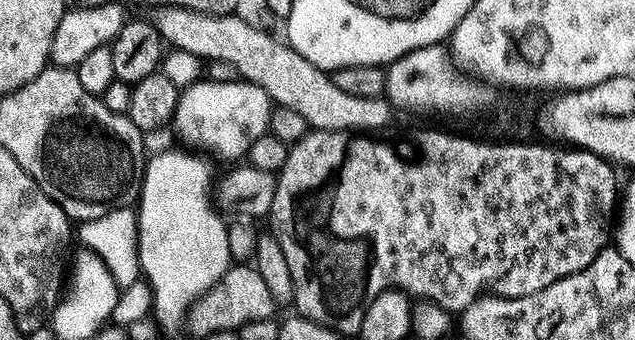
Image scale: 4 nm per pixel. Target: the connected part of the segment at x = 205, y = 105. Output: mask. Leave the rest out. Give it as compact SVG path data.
M205 78L203 82L192 83L181 90L174 128L176 127L177 133L188 142L185 144L189 148L199 149L217 160L243 160L250 145L254 145L258 137L269 134L268 126L272 120L274 106L272 99L266 89L241 78L234 81Z

